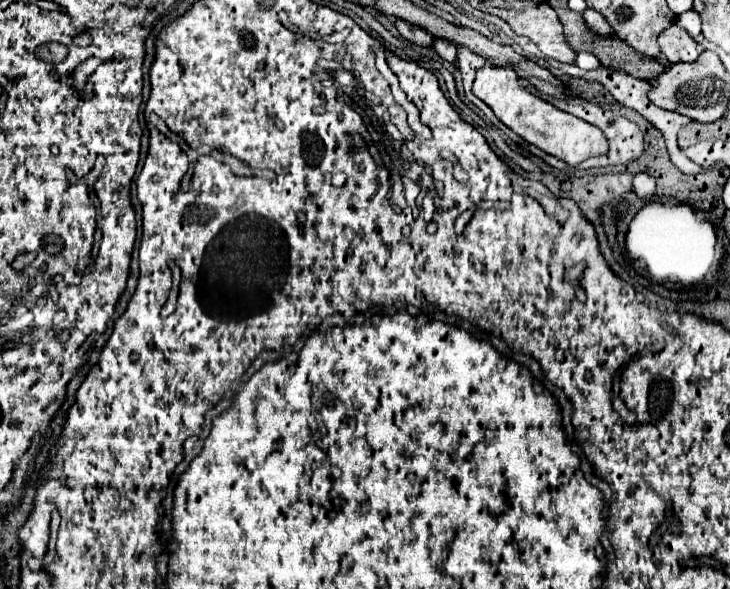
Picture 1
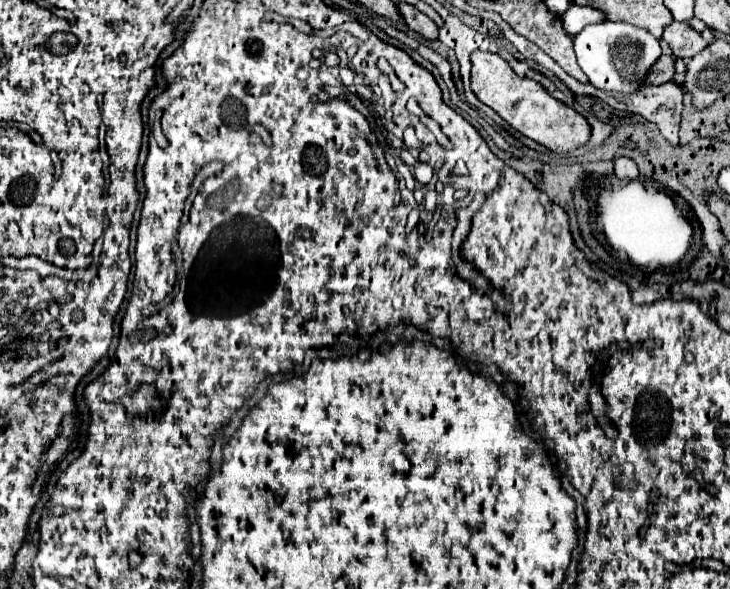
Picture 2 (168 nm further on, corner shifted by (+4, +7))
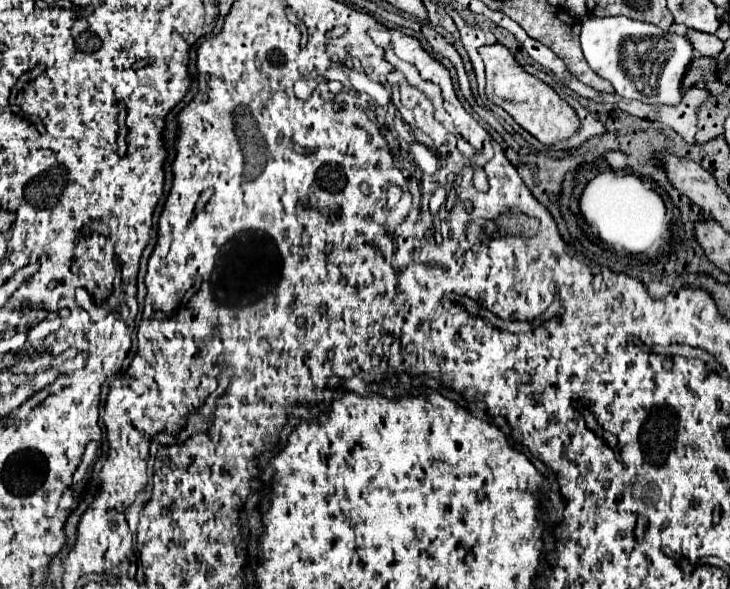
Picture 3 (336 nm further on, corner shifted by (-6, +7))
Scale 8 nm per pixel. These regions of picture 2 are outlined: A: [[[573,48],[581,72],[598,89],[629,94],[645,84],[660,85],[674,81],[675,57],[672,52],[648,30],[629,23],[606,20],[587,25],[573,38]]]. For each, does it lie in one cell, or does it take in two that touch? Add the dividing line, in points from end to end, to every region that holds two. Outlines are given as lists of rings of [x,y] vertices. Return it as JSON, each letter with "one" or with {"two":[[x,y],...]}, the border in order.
{"A":{"two":[[664,47],[659,57],[647,71],[644,77],[645,83]]}}

